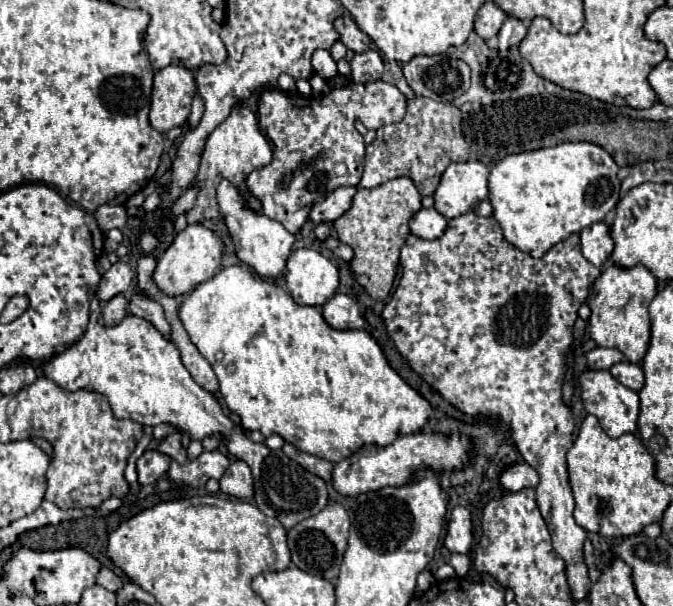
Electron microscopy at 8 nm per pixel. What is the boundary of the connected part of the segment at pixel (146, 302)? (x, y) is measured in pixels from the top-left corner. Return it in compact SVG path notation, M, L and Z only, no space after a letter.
M135 293L129 299L129 313L143 317L143 319L149 319L163 335L169 335L169 325L163 317L163 307L157 301L151 301L151 299L143 297L141 293Z

